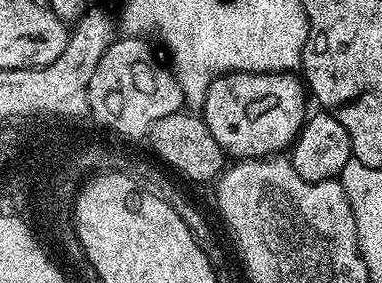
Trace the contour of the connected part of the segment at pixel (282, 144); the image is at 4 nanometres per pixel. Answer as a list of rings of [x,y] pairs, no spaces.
[[[292,72],[223,74],[214,79],[203,96],[202,117],[225,155],[236,160],[271,158],[287,151],[300,134],[306,117],[304,98],[305,83]]]

